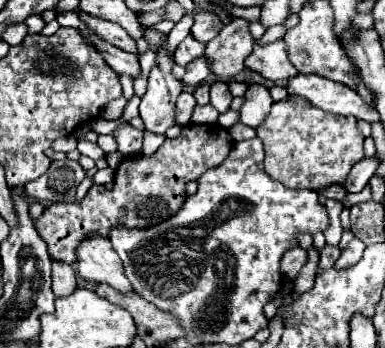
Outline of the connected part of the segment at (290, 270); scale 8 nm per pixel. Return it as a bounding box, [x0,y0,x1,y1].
[281,248,307,280]

